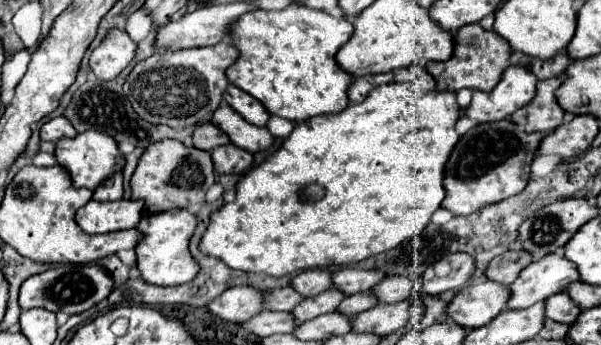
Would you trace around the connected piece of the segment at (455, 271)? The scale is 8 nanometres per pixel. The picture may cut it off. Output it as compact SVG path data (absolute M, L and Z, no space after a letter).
M452 253L430 265L422 279L422 293L436 295L448 289L460 289L476 271L476 259L468 253Z

